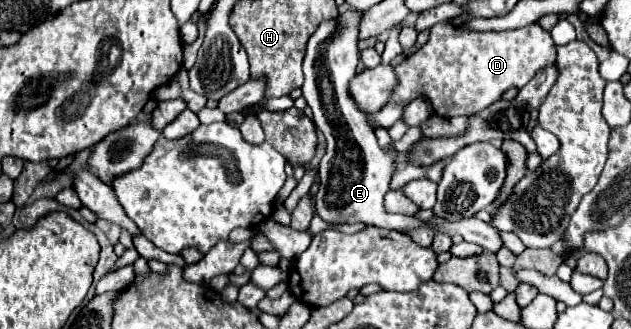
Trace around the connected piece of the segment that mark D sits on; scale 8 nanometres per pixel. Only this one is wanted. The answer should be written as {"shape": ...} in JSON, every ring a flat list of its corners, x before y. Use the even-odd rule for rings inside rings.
{"shape":[[445,20,431,28,429,40,421,50,405,58,401,64,393,66,397,76,397,86,389,102,407,106,415,98,427,98,437,116,471,116,491,106,493,102,497,102,505,90,523,88,541,68,555,64,555,56,557,56,557,50,555,50,553,38,539,24,531,24,531,26,507,30,507,32,473,32,473,30,461,30]]}

